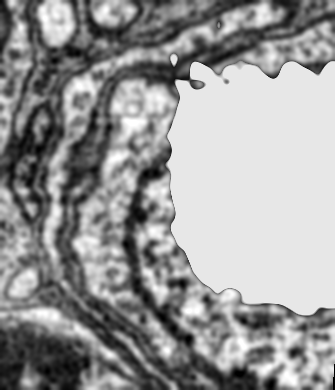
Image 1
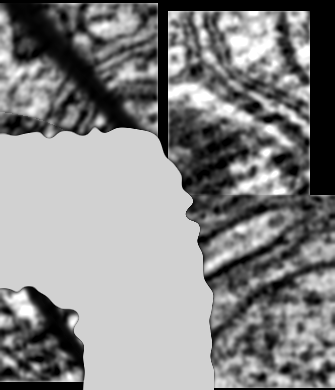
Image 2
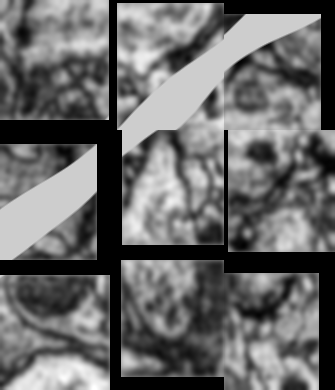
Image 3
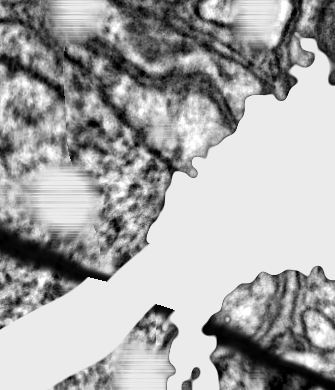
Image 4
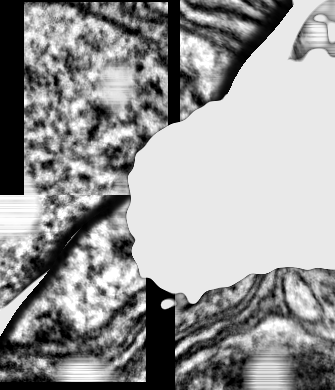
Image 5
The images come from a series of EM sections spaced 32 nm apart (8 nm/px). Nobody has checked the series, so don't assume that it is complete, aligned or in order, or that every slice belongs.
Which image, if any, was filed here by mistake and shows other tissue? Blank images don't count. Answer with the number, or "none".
3

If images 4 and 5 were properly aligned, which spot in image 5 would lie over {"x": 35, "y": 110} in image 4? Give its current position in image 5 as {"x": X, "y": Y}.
{"x": 103, "y": 42}

